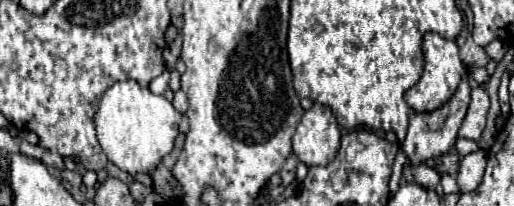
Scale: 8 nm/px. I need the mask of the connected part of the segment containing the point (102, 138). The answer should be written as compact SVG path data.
M125 80L105 90L95 112L95 130L103 152L117 168L129 174L147 174L159 164L163 156L173 150L179 120L181 114L163 96L153 94L135 80Z

